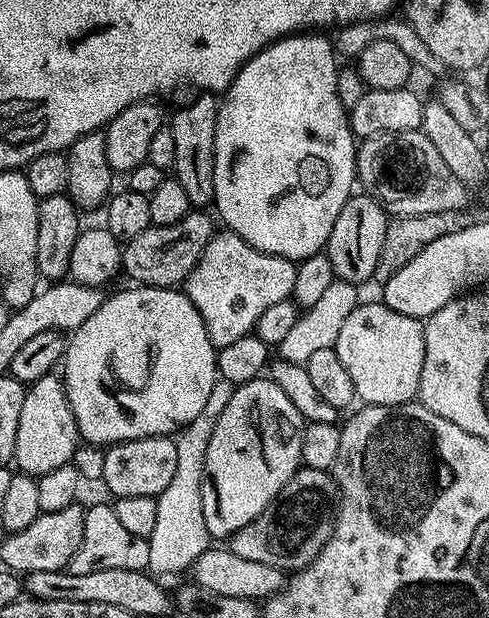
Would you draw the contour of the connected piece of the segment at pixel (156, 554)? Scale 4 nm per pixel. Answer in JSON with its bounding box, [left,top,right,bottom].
[147,378,234,576]

